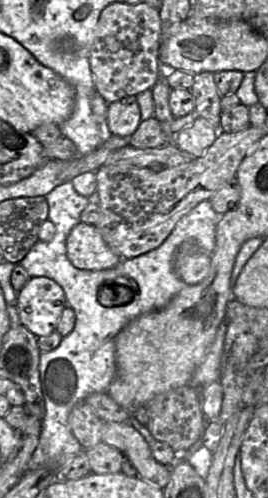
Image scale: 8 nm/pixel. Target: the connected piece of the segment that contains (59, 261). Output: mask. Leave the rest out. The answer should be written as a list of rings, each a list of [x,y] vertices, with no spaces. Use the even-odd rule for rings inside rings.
[[[112,134],[101,146],[99,146],[94,151],[86,154],[86,156],[78,157],[78,158],[75,158],[73,160],[64,160],[64,161],[69,161],[69,164],[68,164],[68,167],[66,169],[62,170],[62,172],[59,173],[59,178],[61,178],[61,182],[63,182],[63,183],[56,186],[51,192],[48,193],[48,195],[46,195],[47,196],[47,202],[49,204],[49,213],[48,213],[47,219],[51,220],[51,222],[53,222],[53,224],[55,225],[55,229],[56,229],[55,235],[54,235],[53,239],[49,242],[43,242],[43,241],[39,240],[32,247],[32,249],[28,252],[28,254],[24,257],[24,259],[19,263],[28,272],[28,274],[31,277],[48,277],[50,279],[53,279],[55,282],[57,282],[64,290],[65,297],[67,300],[67,306],[70,306],[74,310],[75,315],[76,315],[75,327],[71,331],[71,333],[62,338],[62,341],[57,348],[55,348],[54,350],[49,351],[49,352],[41,352],[41,354],[40,354],[39,372],[40,372],[40,383],[41,383],[41,388],[42,388],[42,394],[43,394],[44,401],[45,401],[45,416],[42,420],[42,429],[41,429],[41,434],[40,434],[40,438],[39,438],[39,444],[38,444],[37,448],[35,449],[35,451],[34,451],[34,453],[30,459],[30,462],[28,464],[28,470],[34,470],[34,469],[44,467],[44,466],[57,467],[58,469],[60,469],[61,467],[64,467],[68,462],[70,462],[76,455],[81,453],[81,451],[83,449],[82,449],[81,444],[74,437],[74,435],[71,431],[71,427],[69,424],[69,415],[70,415],[70,412],[73,409],[73,407],[76,404],[78,404],[79,402],[85,402],[86,398],[90,394],[92,394],[92,393],[107,393],[109,385],[116,375],[115,339],[116,339],[117,334],[130,321],[137,318],[138,316],[165,307],[175,295],[177,295],[182,289],[184,289],[187,286],[177,276],[177,274],[174,270],[174,259],[175,259],[176,253],[177,253],[177,251],[178,251],[178,249],[182,243],[187,242],[187,241],[193,242],[201,251],[203,251],[204,253],[209,254],[209,255],[211,255],[213,253],[213,250],[215,248],[216,227],[217,227],[217,225],[221,219],[221,216],[223,214],[218,214],[217,212],[215,212],[214,209],[212,208],[211,202],[209,200],[205,200],[205,201],[202,201],[201,203],[199,203],[188,214],[183,216],[178,221],[178,223],[176,224],[176,226],[174,227],[174,229],[172,230],[170,235],[165,239],[165,241],[159,247],[157,247],[157,248],[155,248],[155,249],[153,249],[153,250],[151,250],[145,254],[142,254],[140,256],[137,256],[137,257],[131,258],[131,259],[130,258],[129,259],[122,259],[116,266],[109,268],[109,269],[105,269],[105,270],[94,270],[94,271],[92,271],[92,270],[78,269],[72,265],[72,263],[70,262],[70,260],[67,257],[66,240],[67,240],[67,237],[68,237],[71,229],[81,221],[80,215],[81,215],[82,211],[90,203],[88,197],[80,195],[75,190],[75,188],[72,184],[72,180],[82,173],[85,173],[88,171],[97,171],[105,163],[107,157],[109,156],[109,154],[111,152],[113,152],[114,150],[117,150],[119,148],[122,148],[128,144],[129,144],[129,138],[125,138],[125,137],[121,137],[121,136],[117,136],[117,135]],[[109,284],[119,284],[118,286],[110,285],[110,286],[106,287],[106,289],[109,290],[109,293],[110,293],[109,295],[113,295],[115,297],[115,306],[104,306],[98,300],[98,294],[99,294],[100,287],[102,285],[109,285]]]

